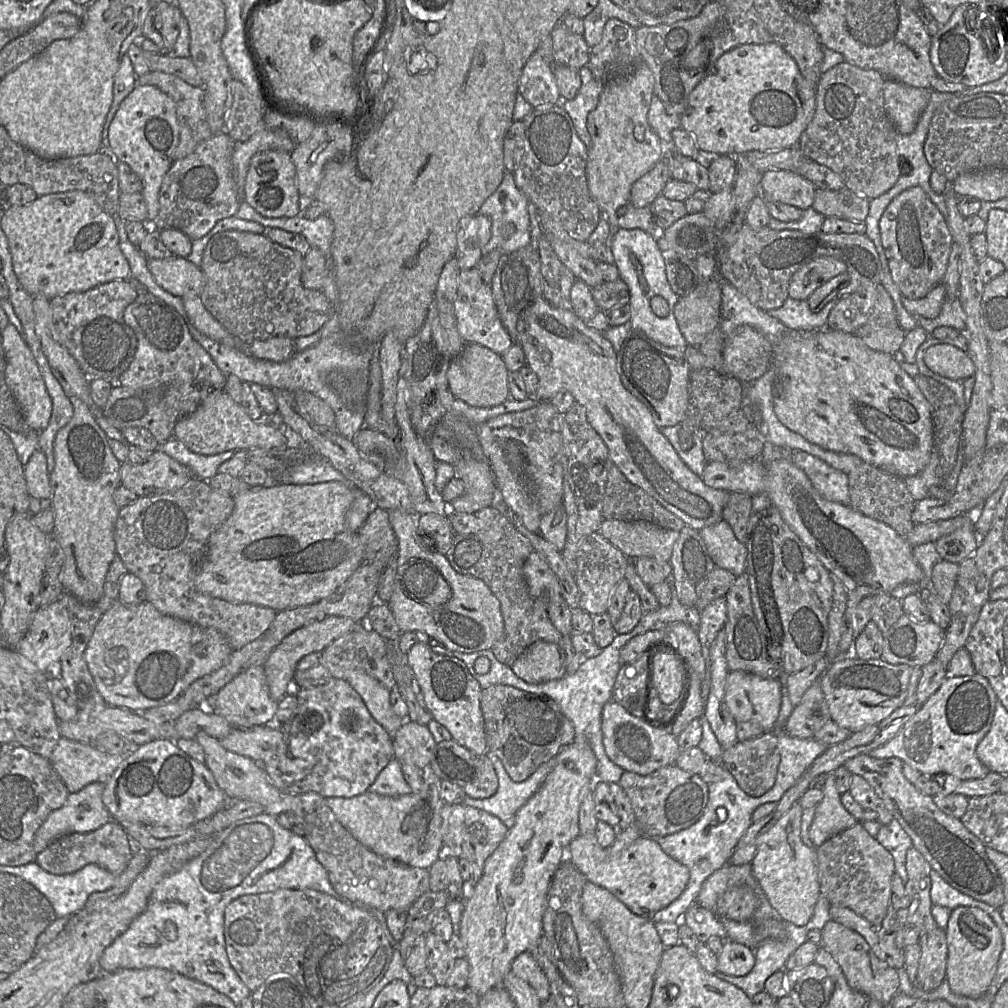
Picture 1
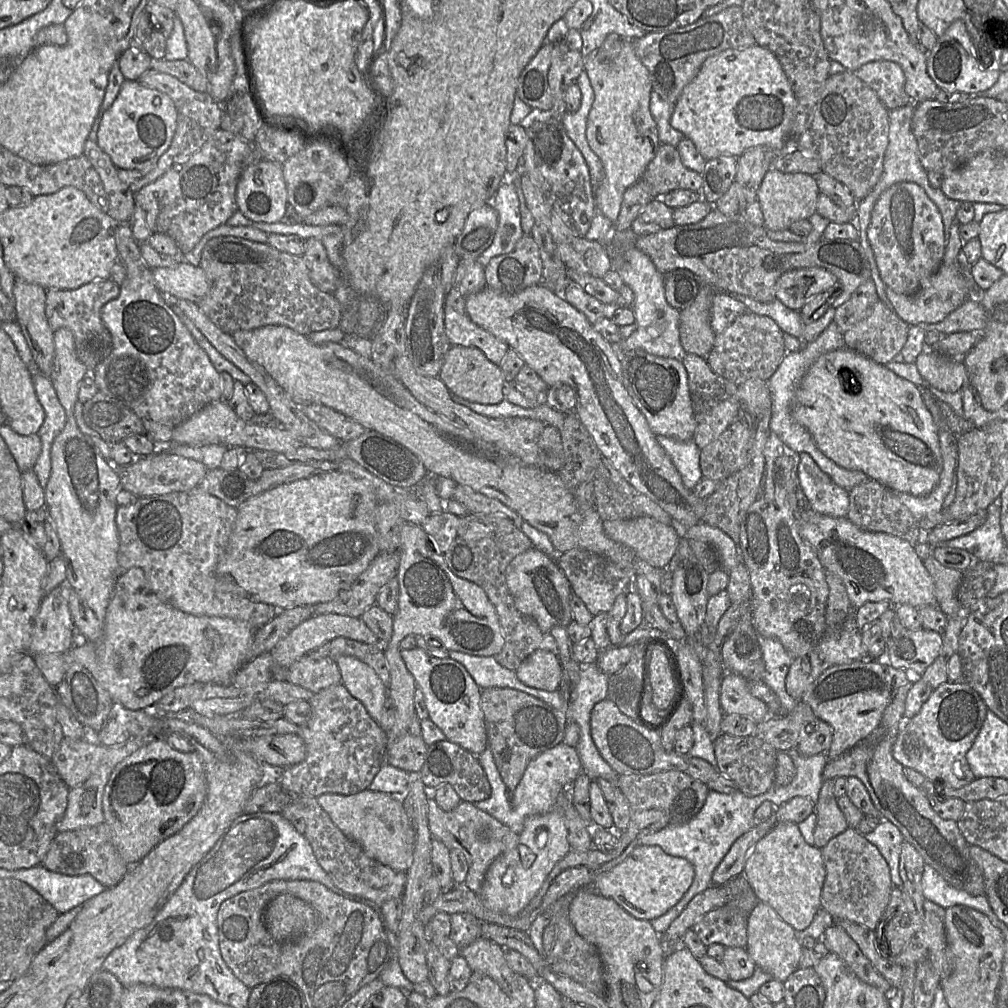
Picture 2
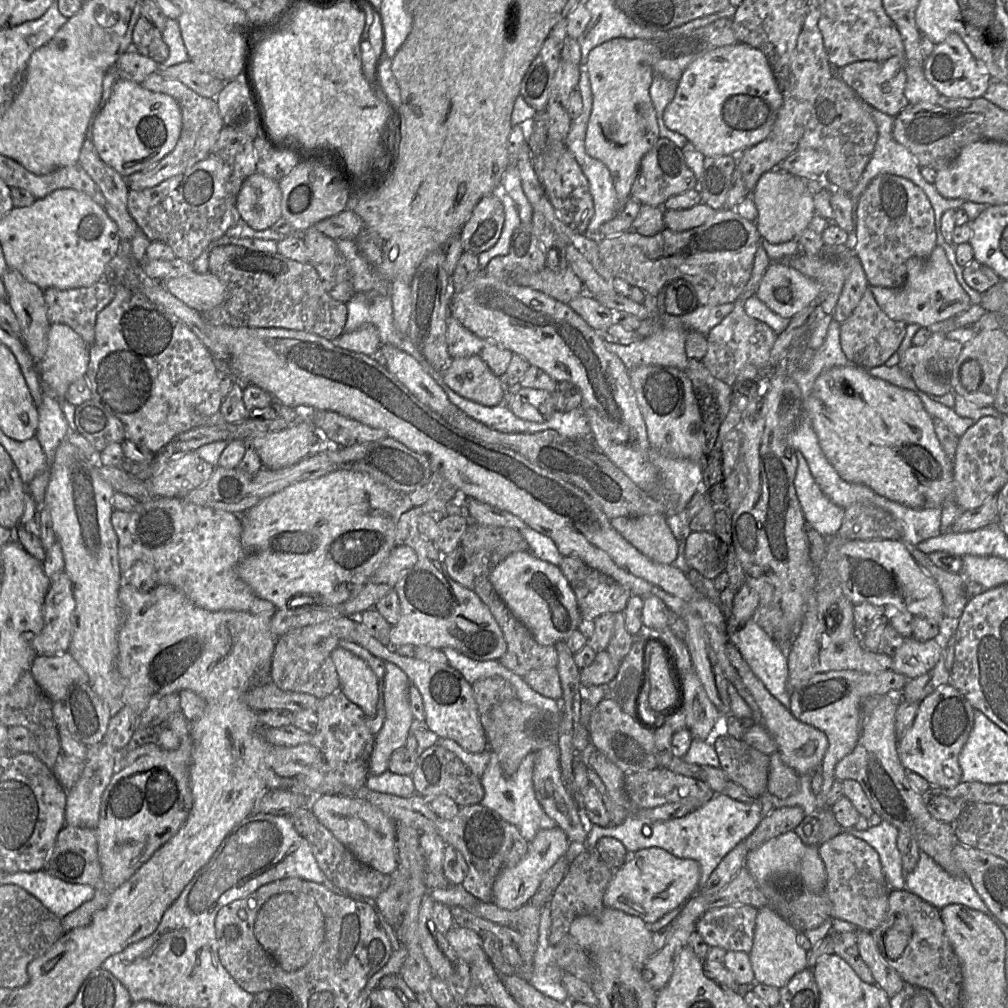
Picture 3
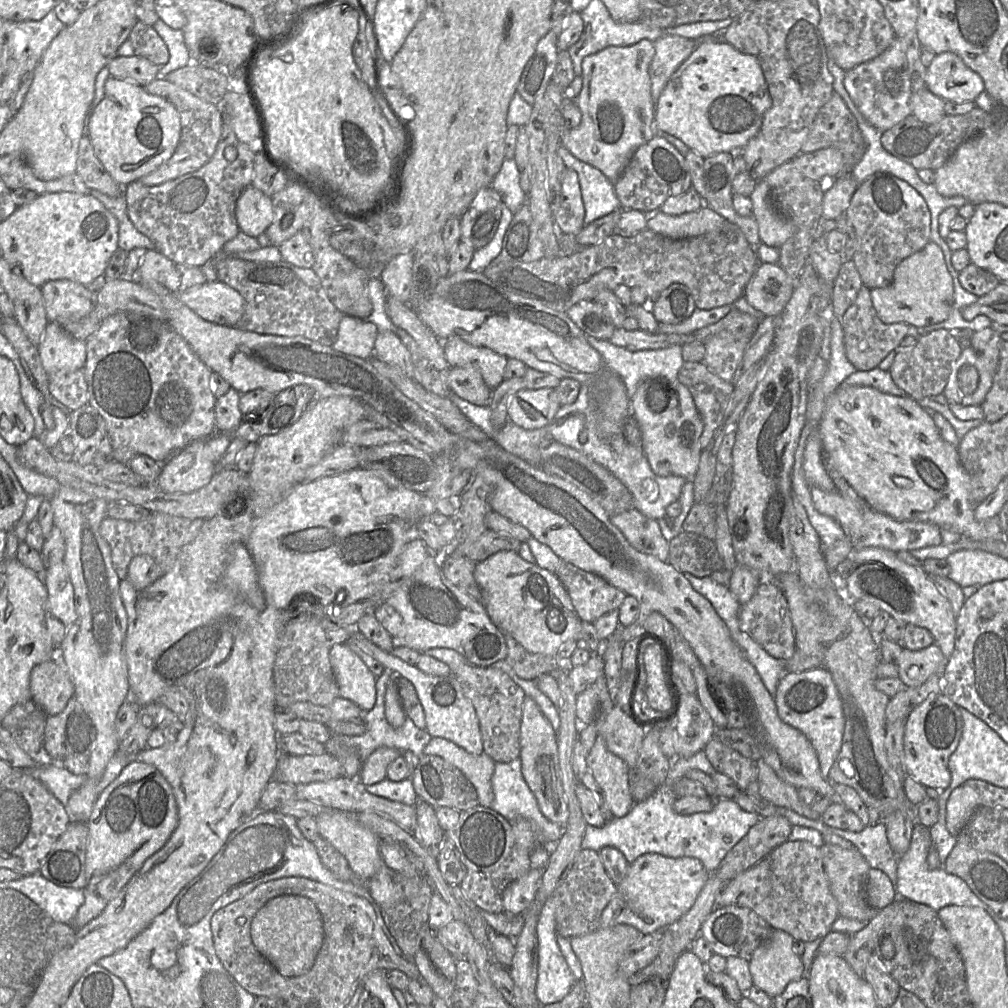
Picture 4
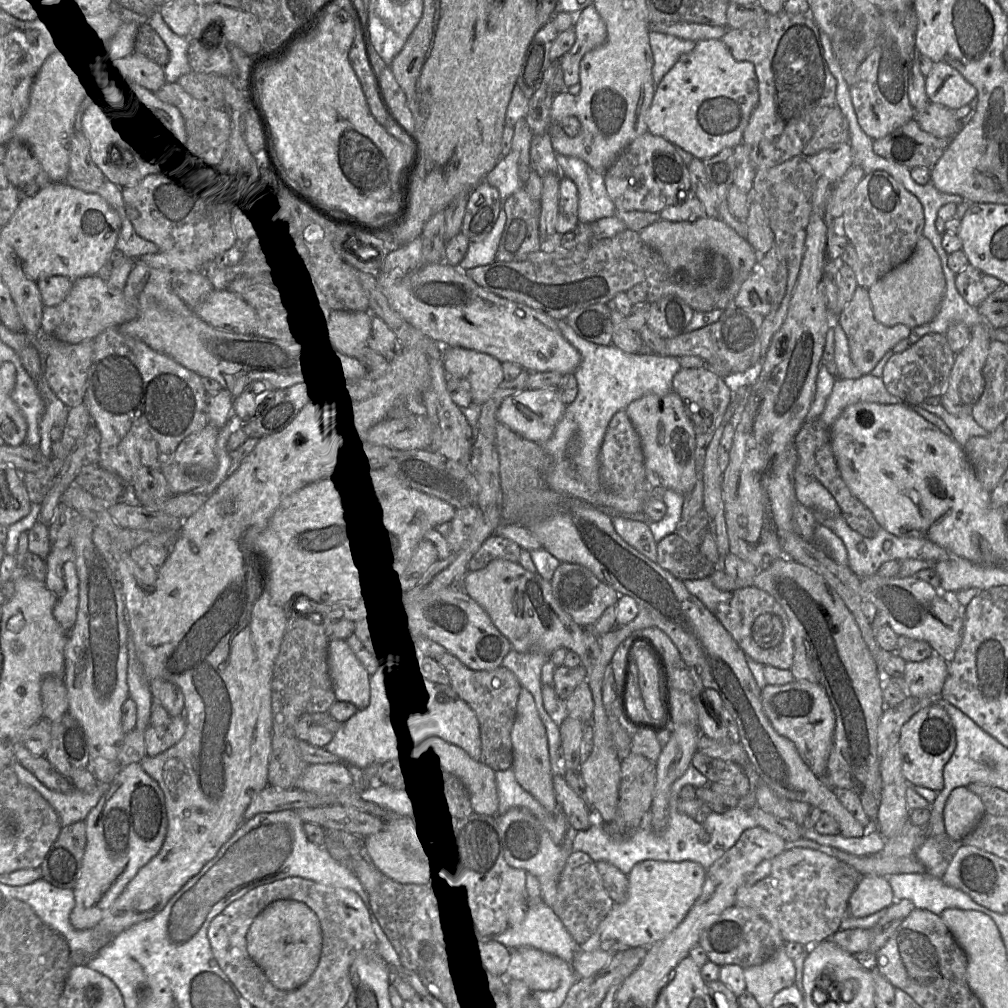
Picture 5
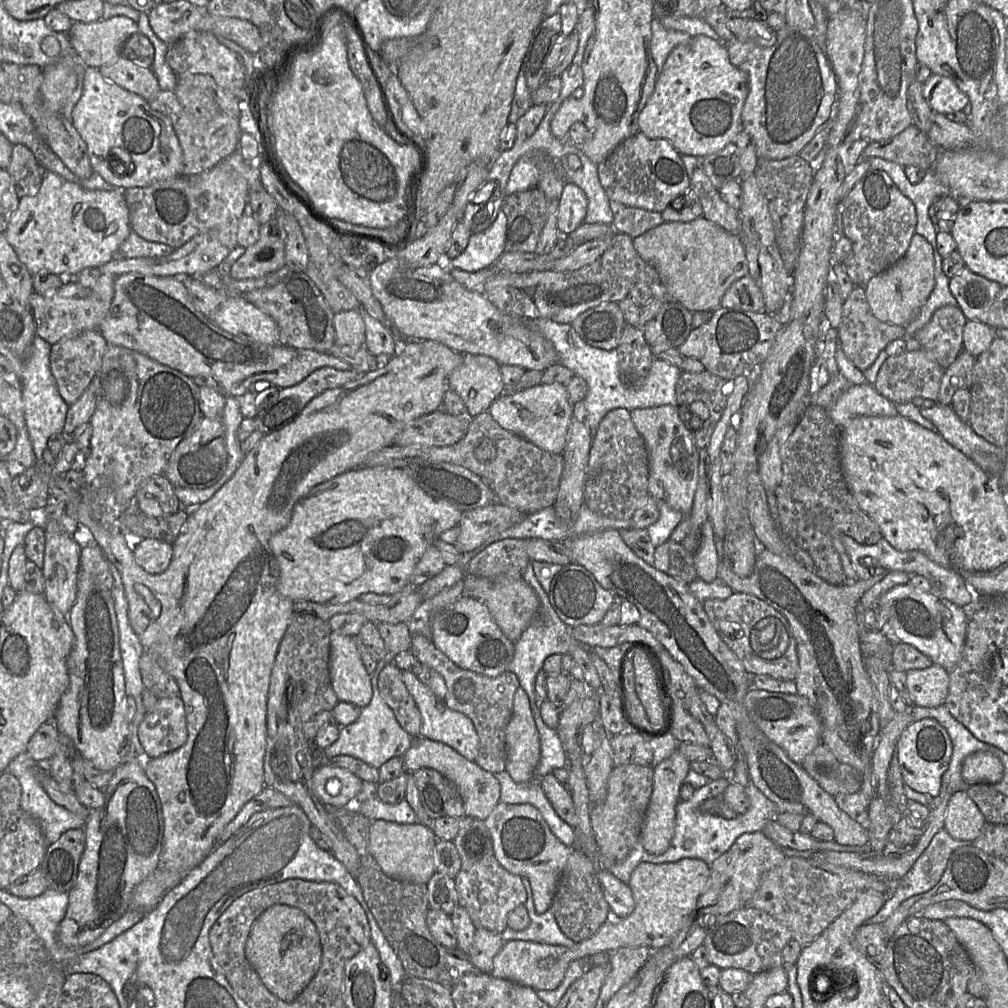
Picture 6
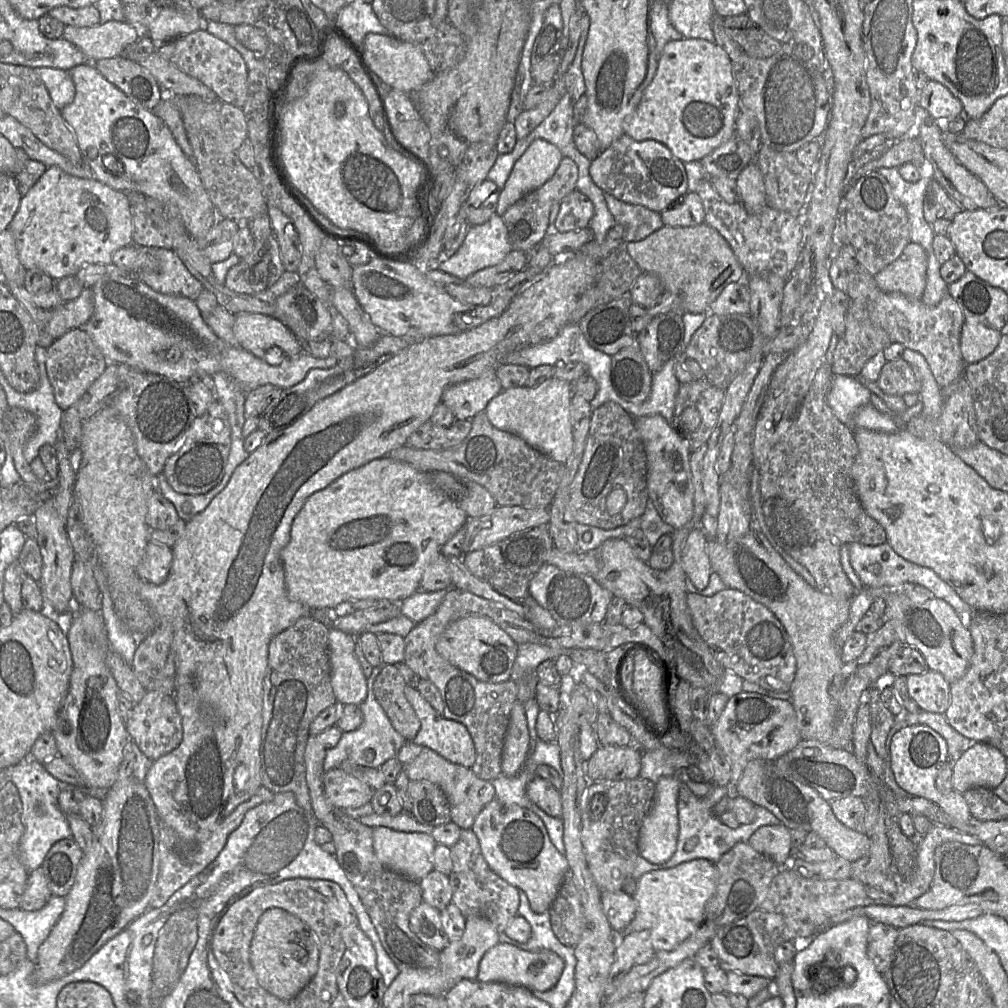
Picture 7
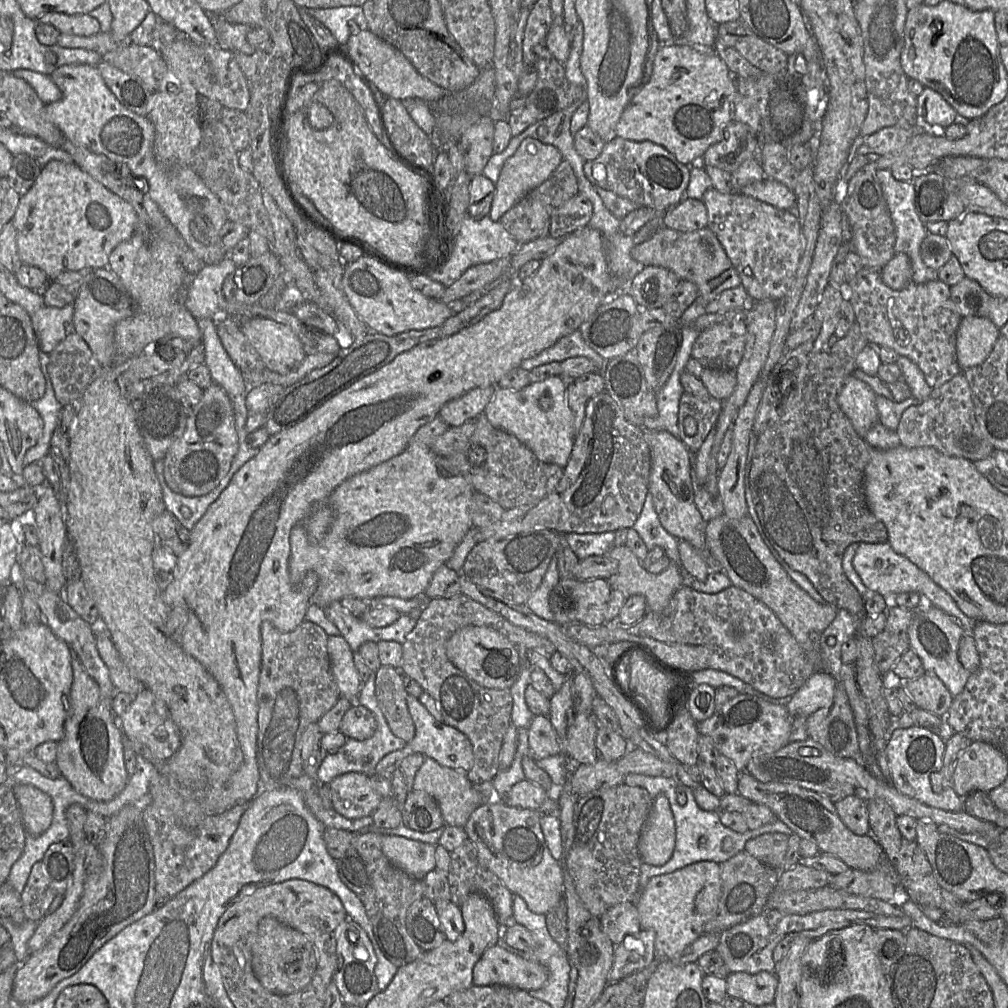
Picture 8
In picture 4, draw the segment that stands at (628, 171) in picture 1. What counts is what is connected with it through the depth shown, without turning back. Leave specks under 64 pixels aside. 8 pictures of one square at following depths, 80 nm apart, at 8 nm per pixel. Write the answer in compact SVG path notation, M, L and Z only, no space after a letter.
M642 39L630 46L608 46L582 60L582 89L572 99L581 111L581 122L577 128L564 129L560 144L577 159L599 169L613 185L625 170L635 151L657 135L649 74L654 55L653 41Z

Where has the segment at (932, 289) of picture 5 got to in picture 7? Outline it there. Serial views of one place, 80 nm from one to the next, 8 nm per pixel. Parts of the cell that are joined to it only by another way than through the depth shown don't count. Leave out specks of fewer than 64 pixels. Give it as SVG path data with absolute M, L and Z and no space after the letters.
M910 242L902 254L874 276L877 287L886 293L899 292L921 299L927 278L927 254L924 248Z

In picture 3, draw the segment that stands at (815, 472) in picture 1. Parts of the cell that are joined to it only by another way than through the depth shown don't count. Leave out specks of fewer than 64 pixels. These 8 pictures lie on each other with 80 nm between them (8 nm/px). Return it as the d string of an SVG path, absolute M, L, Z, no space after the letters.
M799 450L794 485L807 525L817 530L824 538L837 535L845 514L844 508L834 504L815 481L806 458Z

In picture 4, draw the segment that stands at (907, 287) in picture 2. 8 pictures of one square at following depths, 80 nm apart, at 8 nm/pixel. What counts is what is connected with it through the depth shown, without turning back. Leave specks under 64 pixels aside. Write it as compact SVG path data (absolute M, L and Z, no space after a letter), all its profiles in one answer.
M877 172L858 185L845 214L856 236L853 262L869 289L889 286L896 267L931 241L931 213L925 199L890 173Z

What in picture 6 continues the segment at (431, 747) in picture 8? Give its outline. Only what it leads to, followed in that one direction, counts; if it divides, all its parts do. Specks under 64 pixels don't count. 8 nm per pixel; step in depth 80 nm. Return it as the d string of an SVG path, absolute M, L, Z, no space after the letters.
M401 671L401 674L406 689L413 697L421 715L420 737L446 744L467 760L474 762L478 755L479 738L471 719L460 712L448 708L444 700L438 699L413 673Z

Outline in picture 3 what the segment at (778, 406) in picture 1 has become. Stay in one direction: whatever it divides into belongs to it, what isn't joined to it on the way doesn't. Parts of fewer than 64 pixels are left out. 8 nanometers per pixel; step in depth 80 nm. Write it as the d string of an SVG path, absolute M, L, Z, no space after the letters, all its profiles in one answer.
M851 364L832 367L818 376L808 399L804 400L804 411L818 436L822 451L839 476L847 482L864 484L876 494L911 508L942 508L946 499L954 492L953 462L948 459L940 445L935 433L933 418L926 411L922 401L914 391L873 377L868 373L868 370Z

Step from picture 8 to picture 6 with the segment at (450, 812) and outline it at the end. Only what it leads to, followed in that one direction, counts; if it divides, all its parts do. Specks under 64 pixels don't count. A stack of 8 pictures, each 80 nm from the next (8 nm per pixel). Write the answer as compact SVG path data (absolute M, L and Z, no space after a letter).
M422 737L415 740L417 742L403 756L405 771L412 774L421 768L431 768L440 772L458 788L464 803L465 816L485 820L500 803L500 784L494 774L482 769L476 762L467 760L446 744Z

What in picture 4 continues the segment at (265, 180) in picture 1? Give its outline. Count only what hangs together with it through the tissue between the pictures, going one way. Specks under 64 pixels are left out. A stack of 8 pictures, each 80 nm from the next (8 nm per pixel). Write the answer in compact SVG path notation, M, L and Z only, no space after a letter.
M249 186L236 201L235 215L239 230L250 237L257 238L272 223L272 198Z

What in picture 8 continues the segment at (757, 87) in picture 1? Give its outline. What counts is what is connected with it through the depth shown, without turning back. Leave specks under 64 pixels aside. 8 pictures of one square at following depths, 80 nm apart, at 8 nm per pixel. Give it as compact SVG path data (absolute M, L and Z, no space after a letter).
M667 44L658 48L652 67L652 73L649 81L631 98L621 113L621 116L615 126L615 135L627 140L636 142L651 141L663 146L667 151L672 153L676 159L684 165L701 164L701 158L706 150L713 144L717 143L722 137L722 131L727 124L733 119L732 102L736 93L735 77L729 71L725 62L718 56L715 51L702 51L689 44Z

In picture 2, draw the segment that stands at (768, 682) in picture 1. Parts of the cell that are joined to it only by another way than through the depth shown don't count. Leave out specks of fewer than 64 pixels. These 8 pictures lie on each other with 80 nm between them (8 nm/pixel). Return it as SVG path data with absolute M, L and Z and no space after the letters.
M737 673L725 674L721 685L720 702L725 714L745 715L756 723L771 716L767 704L751 694L749 680Z

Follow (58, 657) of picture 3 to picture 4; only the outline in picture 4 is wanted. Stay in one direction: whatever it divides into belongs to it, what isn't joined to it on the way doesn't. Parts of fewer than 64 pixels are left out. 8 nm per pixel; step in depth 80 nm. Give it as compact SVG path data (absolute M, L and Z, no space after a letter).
M60 659L34 666L30 674L30 690L32 700L49 716L62 712L74 696L74 685Z

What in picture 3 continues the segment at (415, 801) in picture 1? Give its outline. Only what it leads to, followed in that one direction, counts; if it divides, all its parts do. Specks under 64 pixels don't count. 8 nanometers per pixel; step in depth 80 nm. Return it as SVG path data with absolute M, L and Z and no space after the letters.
M324 794L314 797L311 811L363 864L389 875L398 868L397 824L369 802L338 794Z

